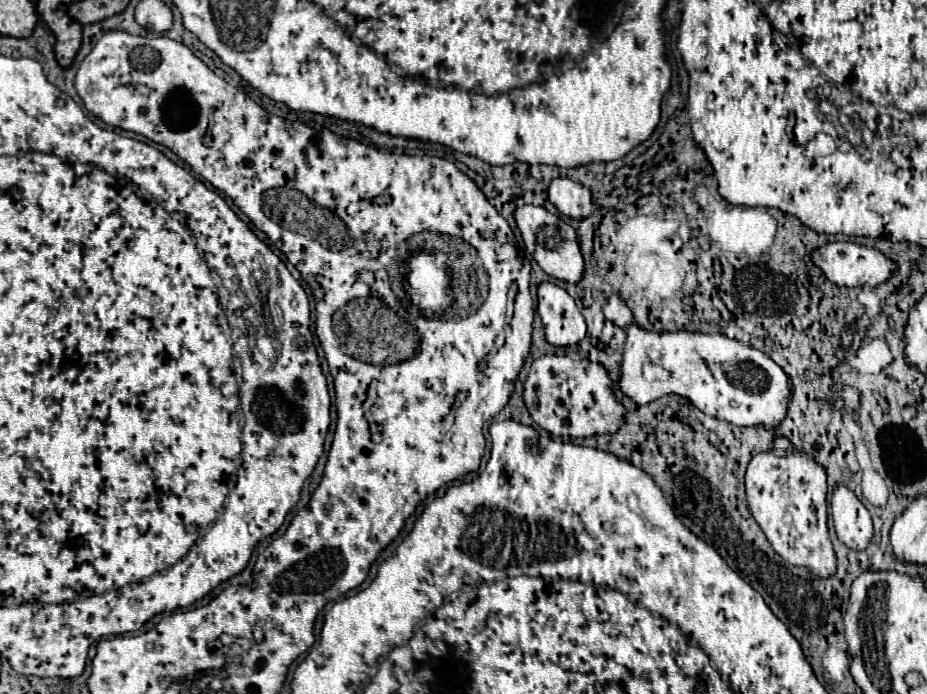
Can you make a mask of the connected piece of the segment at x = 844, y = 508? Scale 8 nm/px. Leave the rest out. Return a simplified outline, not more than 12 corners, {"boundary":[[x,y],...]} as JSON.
{"boundary":[[851,489],[831,497],[839,541],[863,549],[871,515]]}

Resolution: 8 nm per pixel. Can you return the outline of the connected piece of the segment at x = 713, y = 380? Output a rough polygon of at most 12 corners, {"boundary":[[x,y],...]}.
{"boundary":[[721,333],[627,335],[619,389],[663,395],[733,425],[777,427],[789,383],[765,353]]}

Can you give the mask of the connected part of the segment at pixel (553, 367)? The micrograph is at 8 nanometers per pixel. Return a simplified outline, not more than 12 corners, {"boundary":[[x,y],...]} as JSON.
{"boundary":[[559,355],[523,383],[531,419],[555,437],[619,429],[603,365]]}

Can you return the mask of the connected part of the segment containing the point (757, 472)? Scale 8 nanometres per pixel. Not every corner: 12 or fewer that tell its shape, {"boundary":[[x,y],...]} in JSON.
{"boundary":[[785,437],[751,459],[747,503],[773,549],[835,573],[825,469]]}

